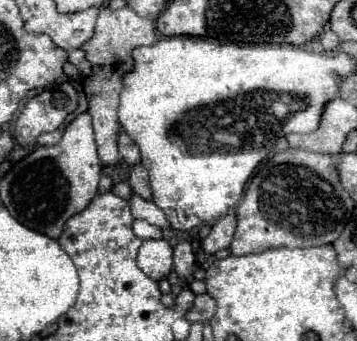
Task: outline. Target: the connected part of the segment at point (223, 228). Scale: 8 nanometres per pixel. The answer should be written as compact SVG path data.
M224 215L224 217L220 217L220 219L212 225L208 237L202 241L202 251L204 251L204 253L216 253L216 251L220 251L220 249L226 249L226 247L230 245L230 241L232 241L234 227L236 227L234 215Z

